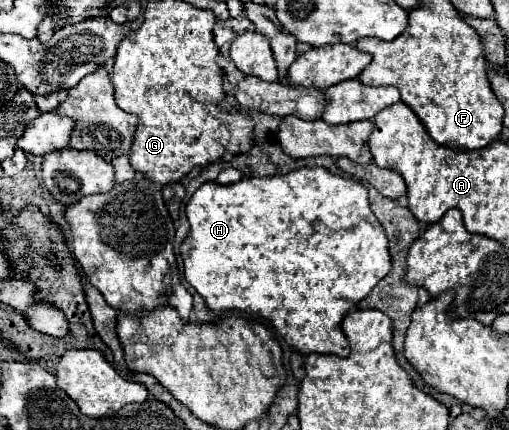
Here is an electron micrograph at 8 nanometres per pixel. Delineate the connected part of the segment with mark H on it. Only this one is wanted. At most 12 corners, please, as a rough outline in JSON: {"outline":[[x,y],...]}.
{"outline":[[324,167],[204,183],[186,281],[348,357],[390,271],[366,187]]}

